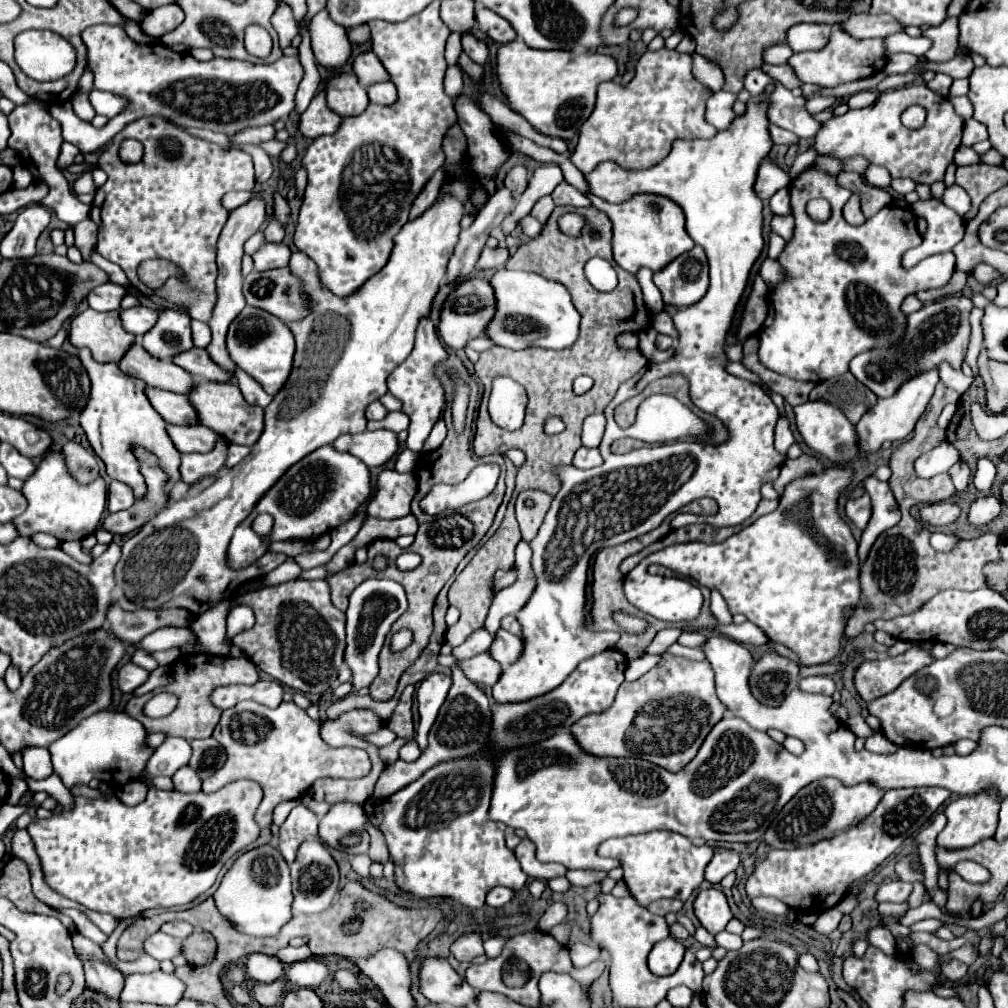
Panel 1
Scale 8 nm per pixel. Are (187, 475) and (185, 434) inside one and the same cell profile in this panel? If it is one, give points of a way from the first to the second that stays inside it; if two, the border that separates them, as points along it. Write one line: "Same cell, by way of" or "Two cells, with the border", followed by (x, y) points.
Two cells, with the border (181, 454), (209, 452), (209, 450), (213, 448), (214, 441), (217, 440), (218, 436)

